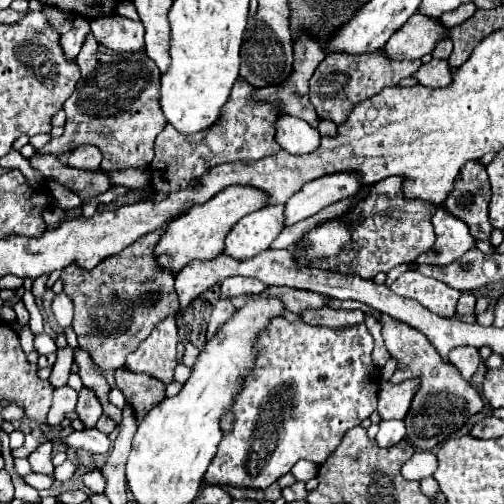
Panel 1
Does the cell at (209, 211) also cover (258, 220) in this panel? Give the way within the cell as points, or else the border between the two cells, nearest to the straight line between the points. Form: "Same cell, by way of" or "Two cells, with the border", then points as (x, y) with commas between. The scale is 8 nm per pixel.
Two cells, with the border (224, 252), (225, 239), (229, 231), (245, 215), (258, 211), (268, 204)

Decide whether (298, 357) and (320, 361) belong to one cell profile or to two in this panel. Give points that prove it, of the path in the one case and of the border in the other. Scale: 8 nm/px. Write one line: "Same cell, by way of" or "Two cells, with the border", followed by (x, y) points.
Same cell, by way of (295, 360)

